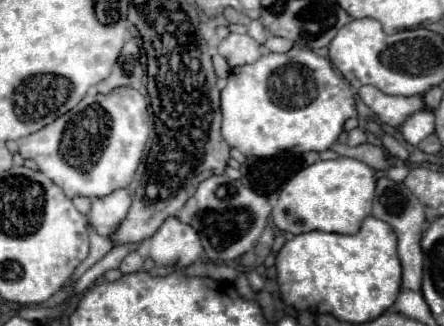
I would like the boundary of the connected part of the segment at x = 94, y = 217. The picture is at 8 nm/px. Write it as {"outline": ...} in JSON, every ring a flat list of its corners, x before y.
{"outline":[[127,189,113,191,107,197,93,199,89,211,89,225,103,237,113,235,113,231,121,225,131,207,131,195]]}

